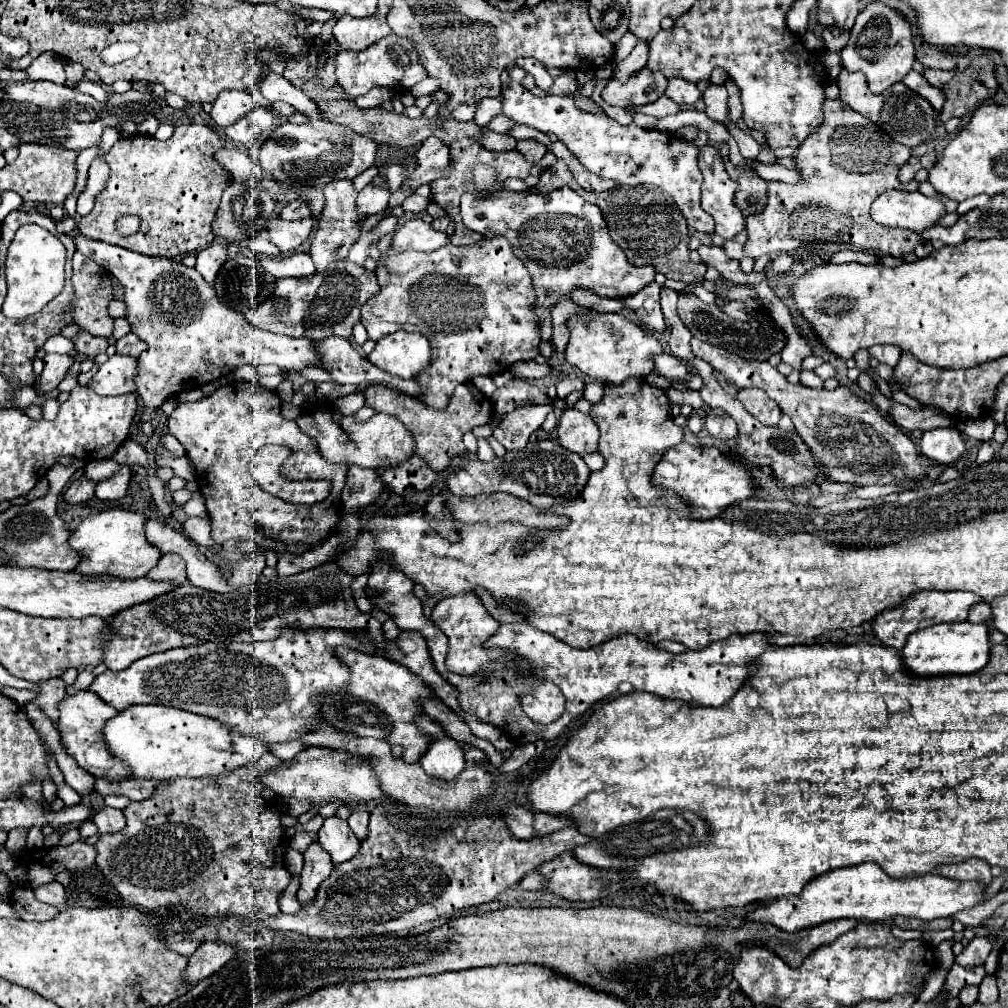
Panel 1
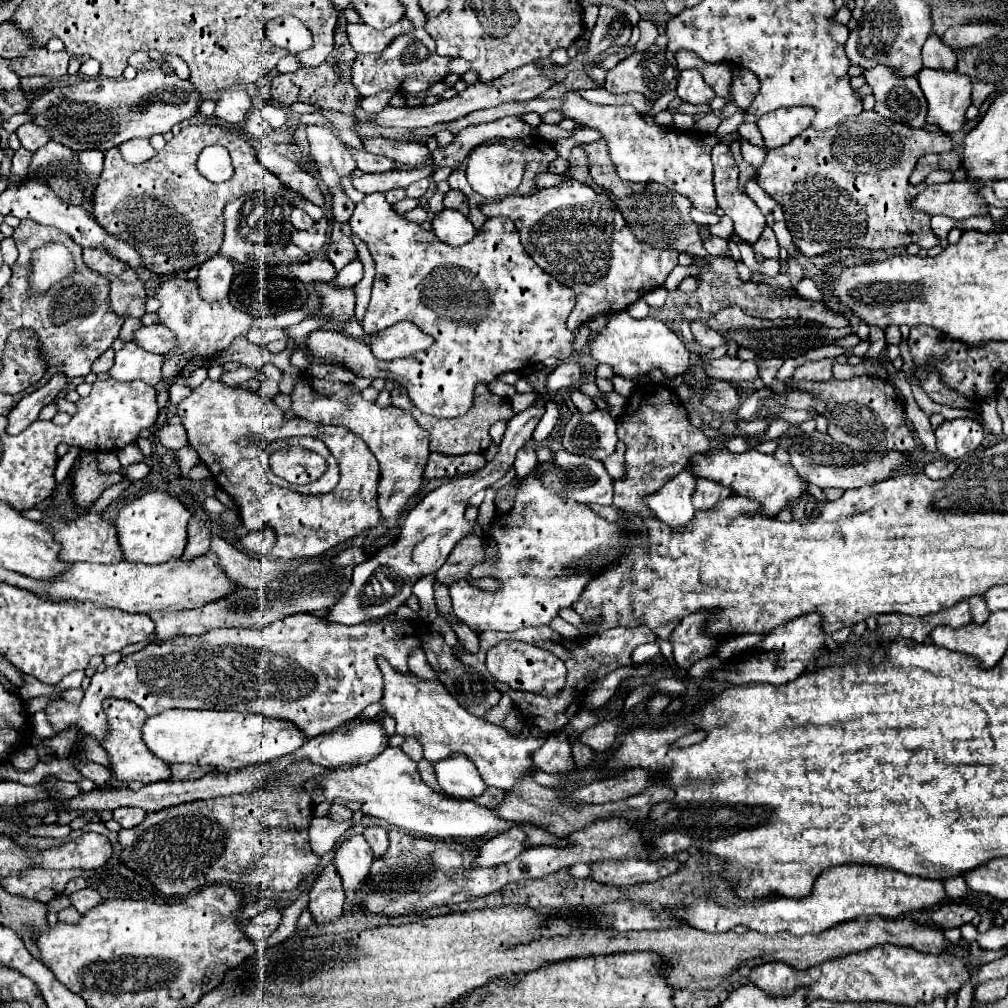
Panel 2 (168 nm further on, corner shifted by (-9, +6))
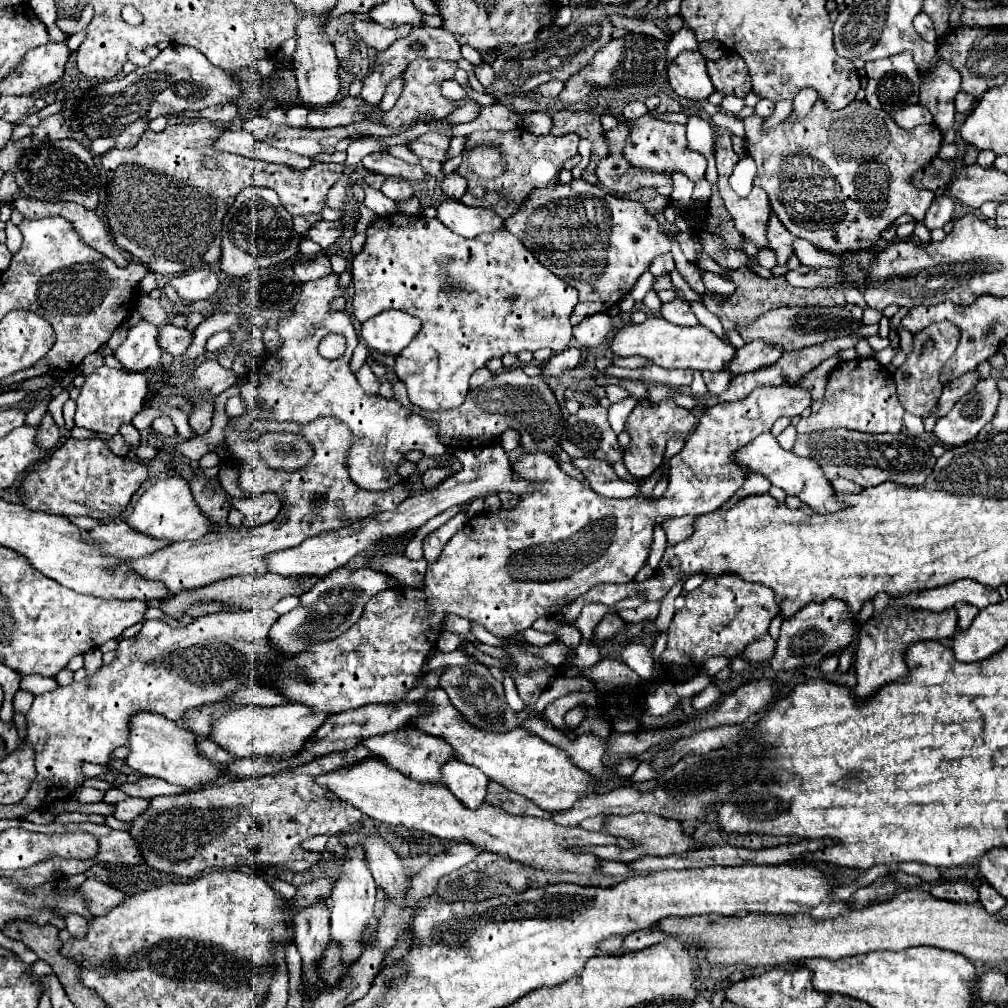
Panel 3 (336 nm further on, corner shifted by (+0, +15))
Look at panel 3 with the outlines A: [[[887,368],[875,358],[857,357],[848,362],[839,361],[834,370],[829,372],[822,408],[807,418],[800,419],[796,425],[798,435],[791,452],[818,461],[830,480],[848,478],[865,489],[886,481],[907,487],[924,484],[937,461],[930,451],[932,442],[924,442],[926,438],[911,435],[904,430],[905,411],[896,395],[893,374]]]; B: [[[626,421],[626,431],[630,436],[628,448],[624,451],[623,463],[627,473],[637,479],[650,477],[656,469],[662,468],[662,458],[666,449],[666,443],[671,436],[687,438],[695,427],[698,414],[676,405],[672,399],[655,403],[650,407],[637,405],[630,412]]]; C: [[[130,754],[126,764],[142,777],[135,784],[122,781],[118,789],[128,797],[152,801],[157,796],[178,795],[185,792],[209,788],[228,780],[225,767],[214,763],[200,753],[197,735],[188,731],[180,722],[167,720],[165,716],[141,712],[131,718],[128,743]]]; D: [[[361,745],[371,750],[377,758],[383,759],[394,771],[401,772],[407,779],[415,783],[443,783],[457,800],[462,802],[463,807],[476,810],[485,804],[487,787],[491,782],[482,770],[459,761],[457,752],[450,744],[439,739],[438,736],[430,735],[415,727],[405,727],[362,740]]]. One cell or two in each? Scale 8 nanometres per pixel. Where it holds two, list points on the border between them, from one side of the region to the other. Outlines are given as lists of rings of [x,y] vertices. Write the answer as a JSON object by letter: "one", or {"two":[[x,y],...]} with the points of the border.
{"A":{"two":[[903,430],[896,434],[871,433],[845,427],[829,427],[798,433]]},"B":"one","C":{"two":[[142,776],[147,775],[165,779],[170,783],[183,786],[188,791]]},"D":{"two":[[458,761],[453,759],[443,767],[443,783]]}}

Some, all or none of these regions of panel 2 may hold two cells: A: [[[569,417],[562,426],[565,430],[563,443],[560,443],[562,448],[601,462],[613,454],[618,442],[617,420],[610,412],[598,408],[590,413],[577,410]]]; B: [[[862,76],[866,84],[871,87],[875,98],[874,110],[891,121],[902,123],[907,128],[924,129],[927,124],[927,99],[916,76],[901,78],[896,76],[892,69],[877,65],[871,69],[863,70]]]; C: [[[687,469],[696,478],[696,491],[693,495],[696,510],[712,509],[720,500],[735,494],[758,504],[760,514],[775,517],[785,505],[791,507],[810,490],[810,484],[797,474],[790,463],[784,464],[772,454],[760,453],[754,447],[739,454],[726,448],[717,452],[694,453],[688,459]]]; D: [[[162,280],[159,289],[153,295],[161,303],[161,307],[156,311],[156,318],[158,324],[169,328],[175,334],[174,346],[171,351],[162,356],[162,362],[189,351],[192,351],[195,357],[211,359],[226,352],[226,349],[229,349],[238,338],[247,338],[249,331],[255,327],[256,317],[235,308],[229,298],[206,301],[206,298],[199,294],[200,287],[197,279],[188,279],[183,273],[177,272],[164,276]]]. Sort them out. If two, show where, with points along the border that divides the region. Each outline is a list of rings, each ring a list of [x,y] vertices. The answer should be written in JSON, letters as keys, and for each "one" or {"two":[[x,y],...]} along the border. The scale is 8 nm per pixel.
{"A":"one","B":"one","C":{"two":[[696,478],[704,477],[714,480],[726,486],[732,493]]},"D":"one"}

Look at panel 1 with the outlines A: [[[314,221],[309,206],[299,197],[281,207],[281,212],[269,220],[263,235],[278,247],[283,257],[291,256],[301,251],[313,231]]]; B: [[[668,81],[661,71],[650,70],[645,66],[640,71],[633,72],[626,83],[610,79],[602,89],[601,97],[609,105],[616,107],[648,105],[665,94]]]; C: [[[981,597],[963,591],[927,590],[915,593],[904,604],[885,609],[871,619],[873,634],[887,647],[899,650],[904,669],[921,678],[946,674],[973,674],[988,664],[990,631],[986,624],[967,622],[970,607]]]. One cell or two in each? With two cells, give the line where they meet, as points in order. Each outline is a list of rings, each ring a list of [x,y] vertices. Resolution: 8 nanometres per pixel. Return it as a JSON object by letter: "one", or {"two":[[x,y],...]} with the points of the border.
{"A":{"two":[[276,216],[286,220],[297,220],[311,216]]},"B":"one","C":{"two":[[966,622],[936,623],[918,629],[907,637],[905,644],[900,650]]}}

